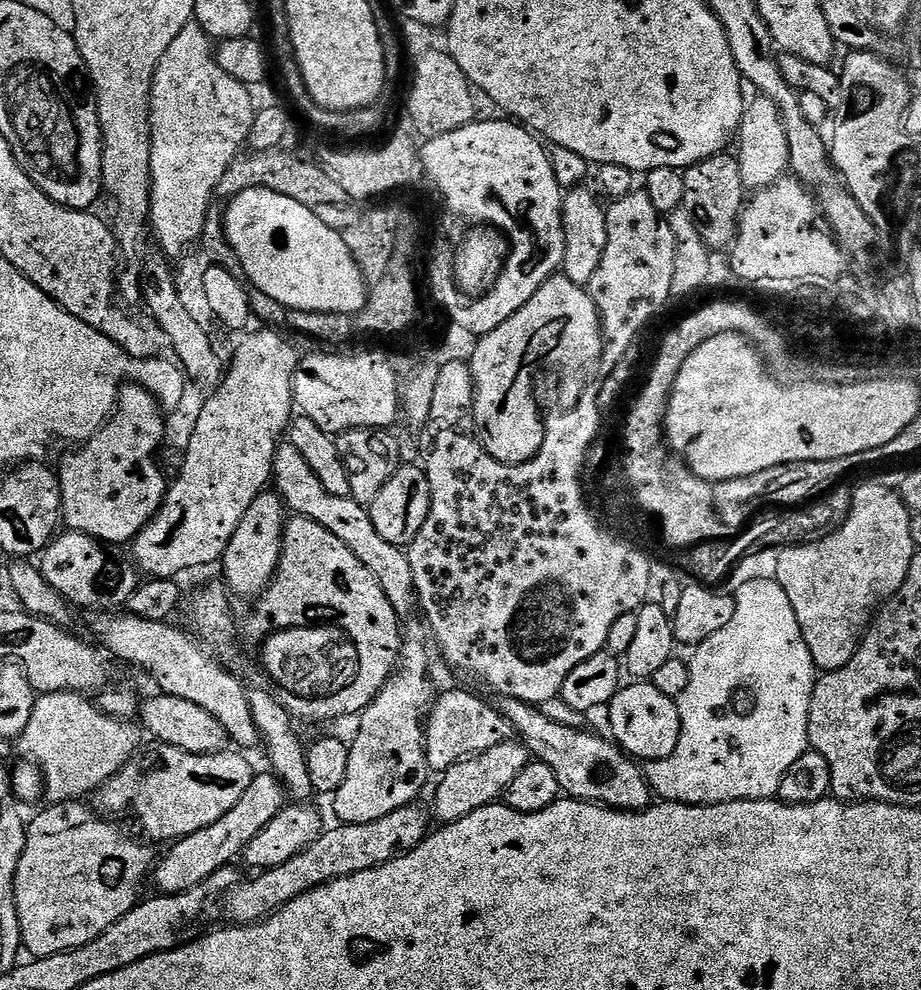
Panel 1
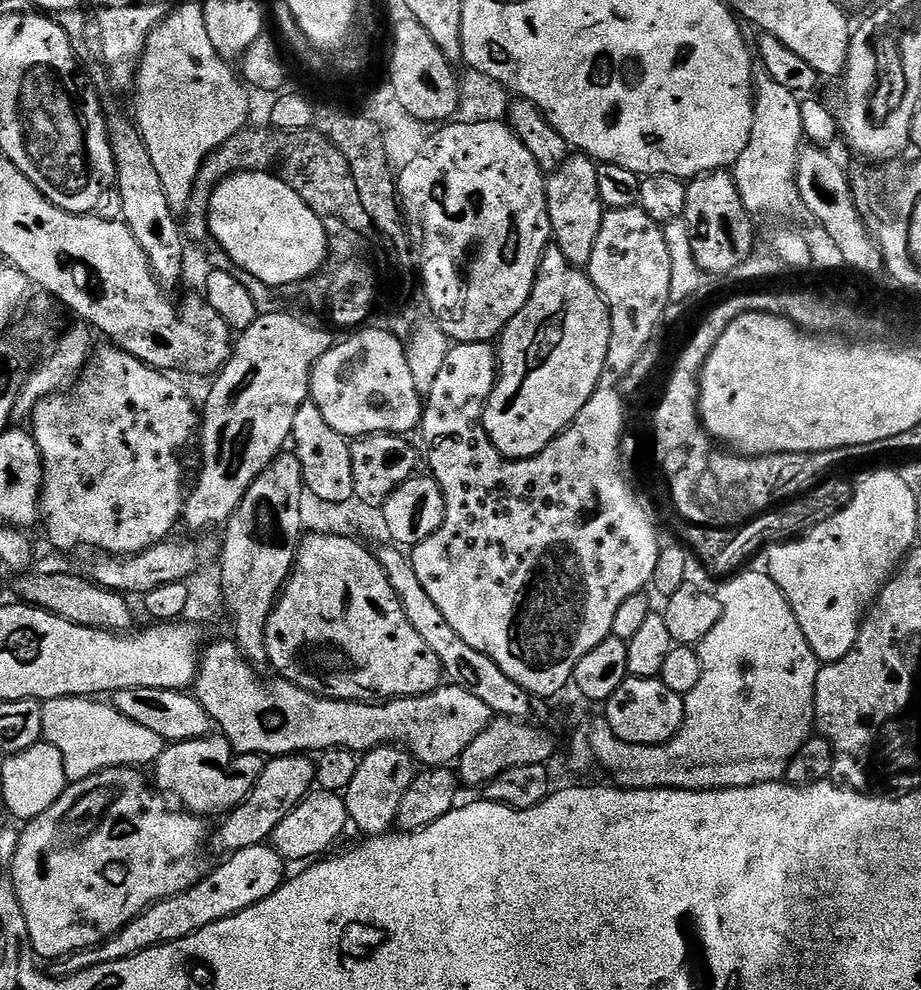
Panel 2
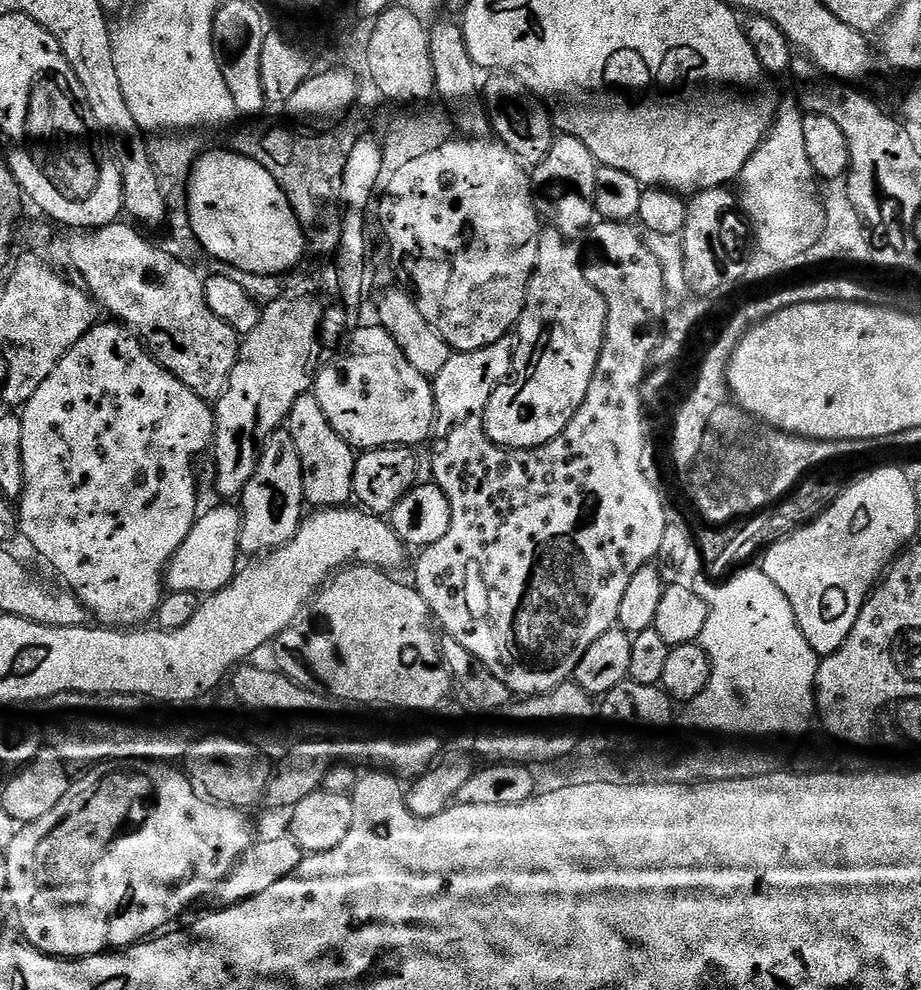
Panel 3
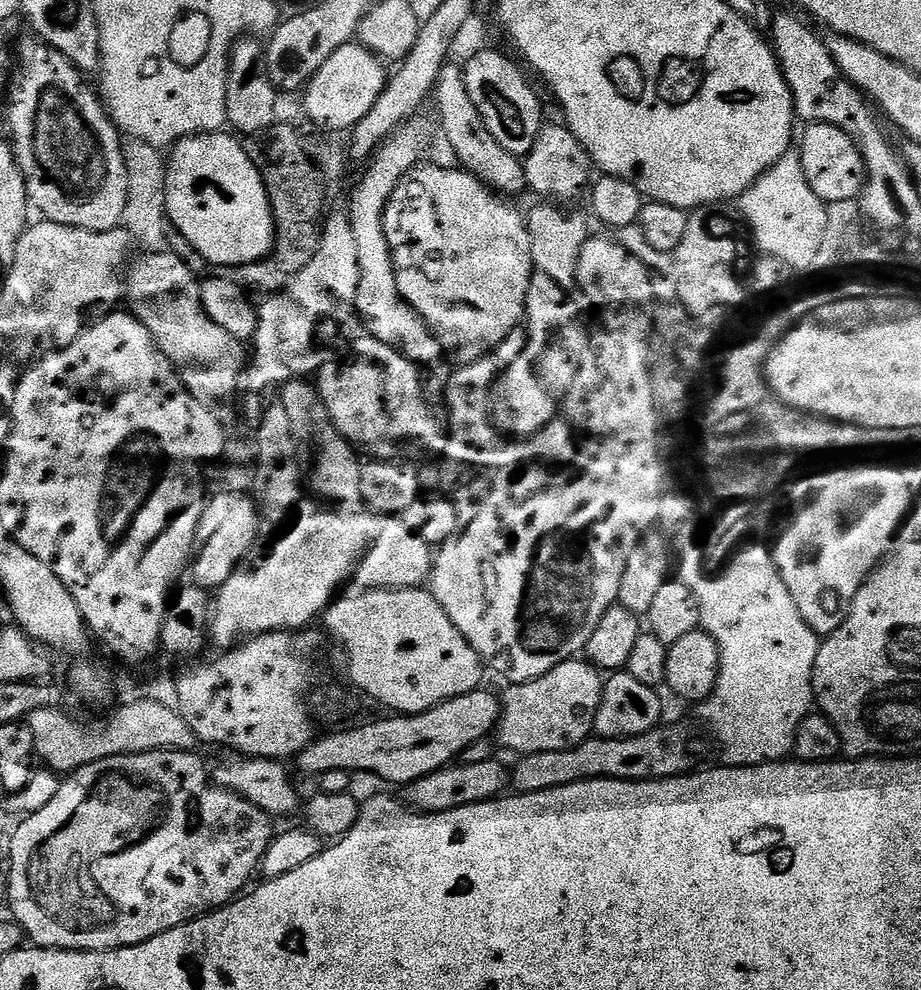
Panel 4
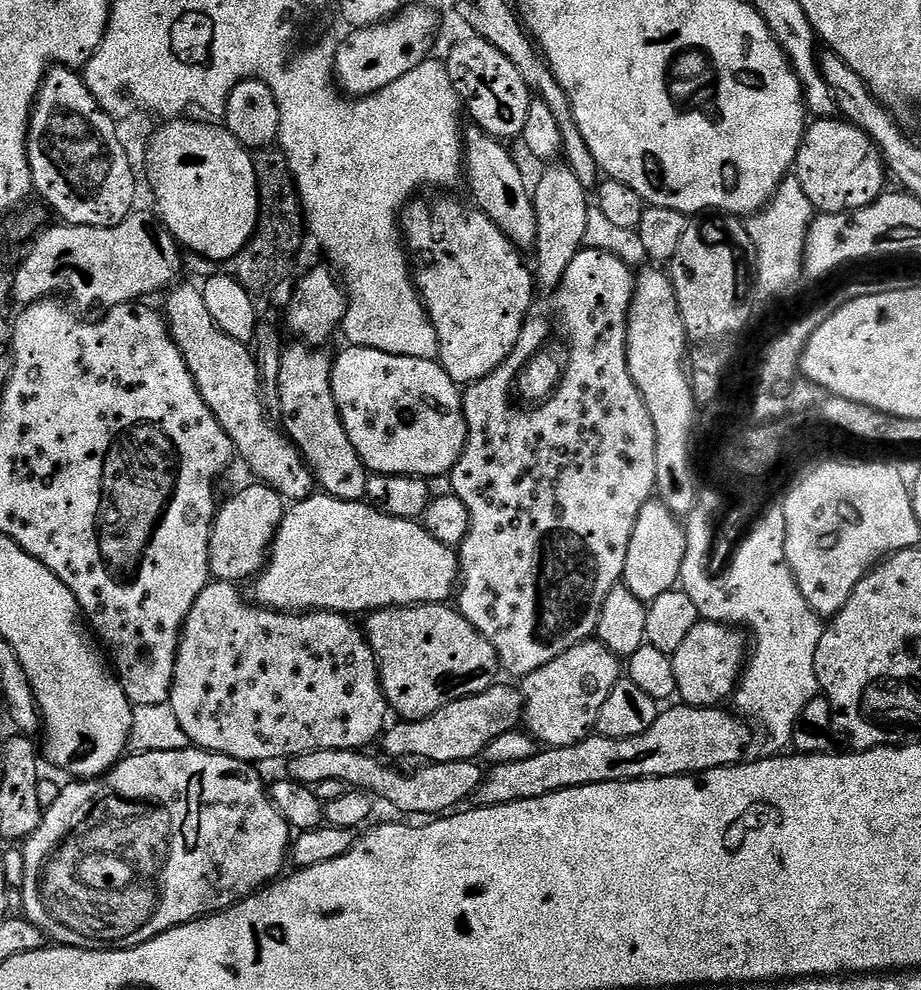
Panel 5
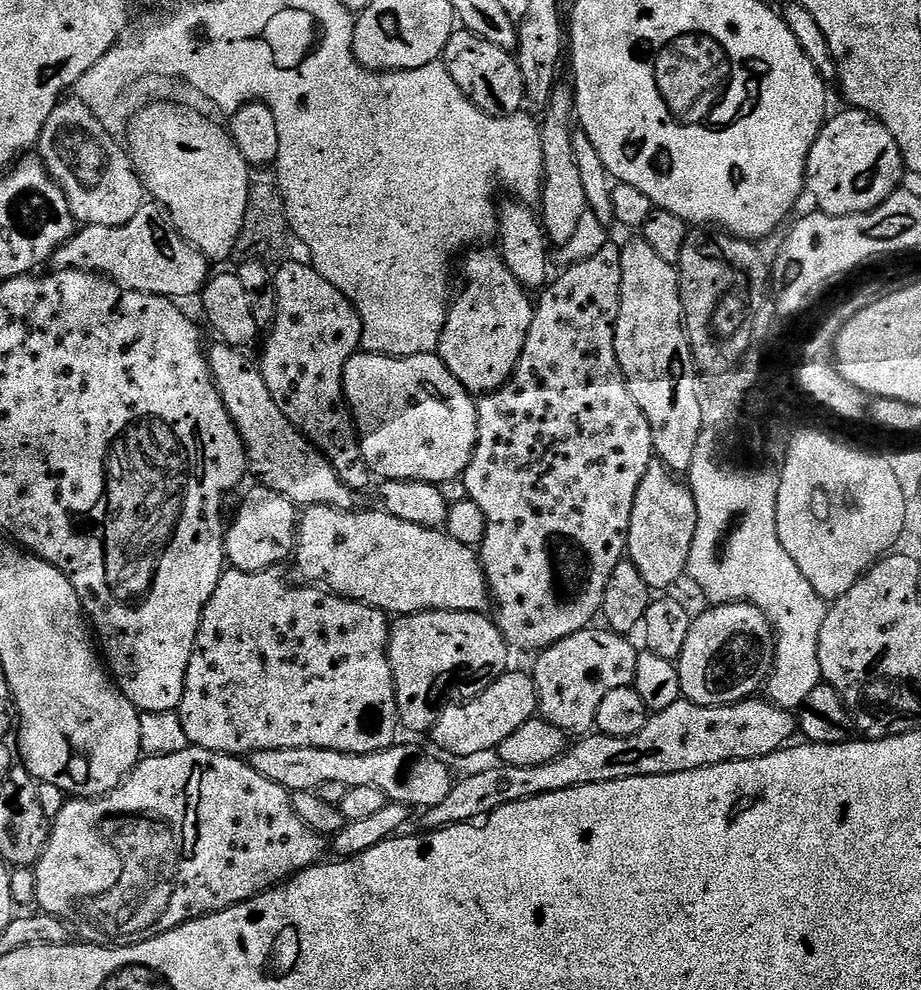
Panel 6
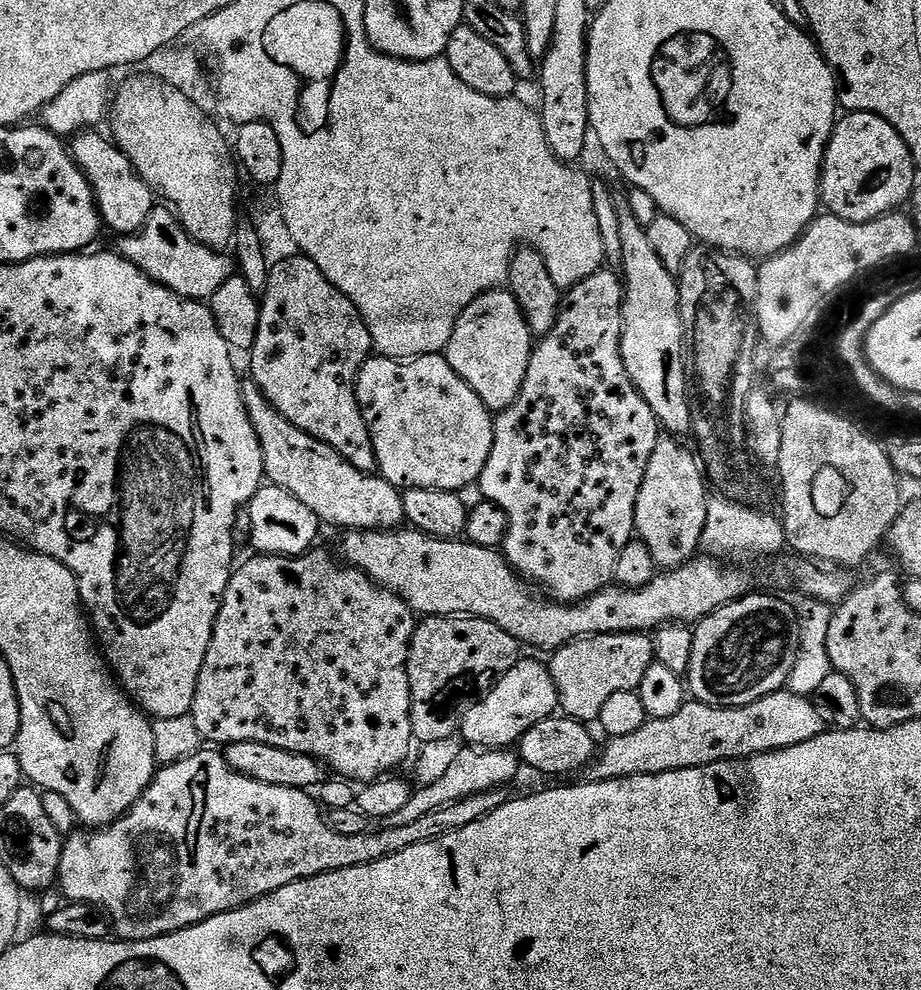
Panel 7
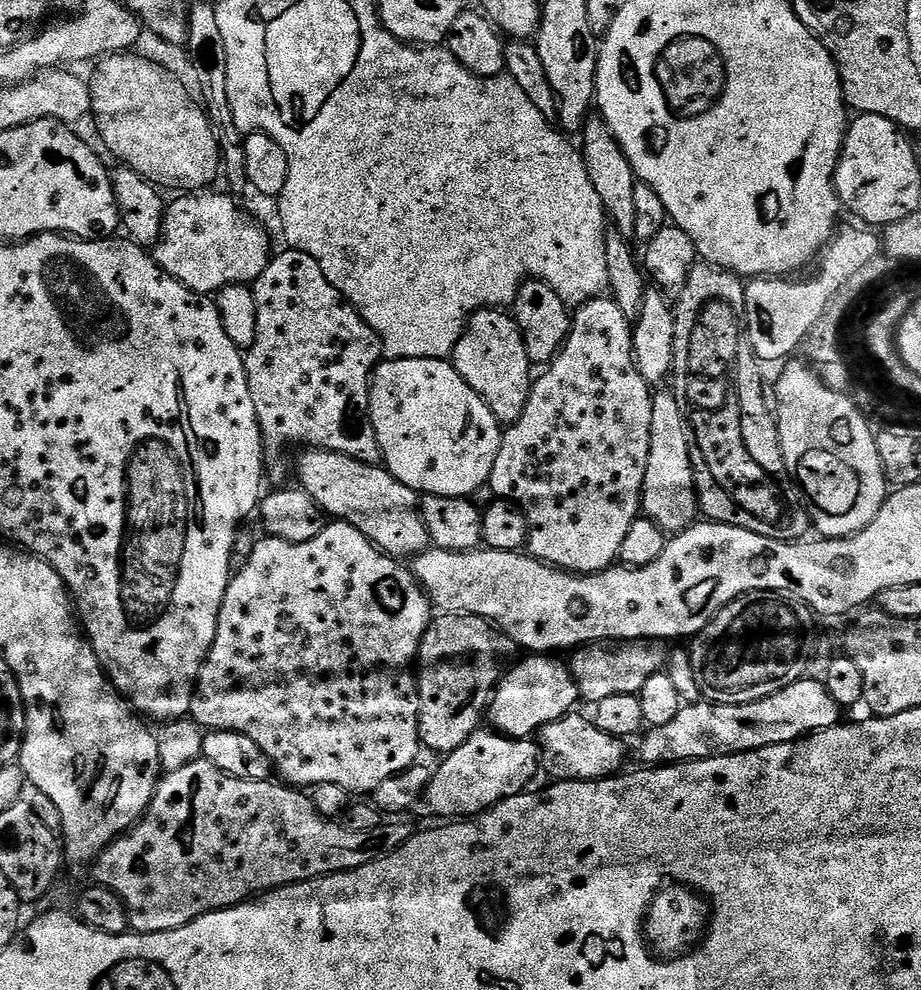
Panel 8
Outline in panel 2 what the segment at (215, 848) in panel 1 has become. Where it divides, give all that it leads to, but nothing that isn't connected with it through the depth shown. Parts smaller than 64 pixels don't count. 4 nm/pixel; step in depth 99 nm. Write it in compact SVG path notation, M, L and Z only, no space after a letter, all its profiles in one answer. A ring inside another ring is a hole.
M307 755L271 757L261 767L258 782L254 782L248 797L219 821L220 829L217 832L215 829L210 840L211 847L224 852L220 854L231 854L246 850L246 846L258 846L271 841L278 822L282 822L282 818L290 814L290 810L294 810L304 801L305 796L313 791L315 782L316 765Z

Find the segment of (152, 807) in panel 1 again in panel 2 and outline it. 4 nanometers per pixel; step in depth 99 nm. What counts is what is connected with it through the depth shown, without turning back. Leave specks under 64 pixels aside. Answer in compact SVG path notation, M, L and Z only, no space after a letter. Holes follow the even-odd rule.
M209 734L203 736L201 740L181 740L169 743L154 765L154 771L156 771L154 784L161 793L167 794L169 797L177 796L184 803L181 805L187 811L201 818L216 815L219 817L221 814L227 814L232 809L237 808L248 797L254 782L258 782L261 767L261 757L251 756L248 752L236 752L234 754L230 741L219 734Z

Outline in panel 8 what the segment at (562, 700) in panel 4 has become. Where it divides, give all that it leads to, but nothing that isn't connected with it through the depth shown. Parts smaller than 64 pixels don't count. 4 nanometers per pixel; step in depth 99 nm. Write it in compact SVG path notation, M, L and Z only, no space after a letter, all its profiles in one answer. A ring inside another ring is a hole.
M654 640L601 642L575 649L571 653L570 667L580 691L581 701L589 700L589 705L594 706L602 702L602 698L611 698L613 694L639 694L649 678L665 671L668 653L669 649L663 643Z

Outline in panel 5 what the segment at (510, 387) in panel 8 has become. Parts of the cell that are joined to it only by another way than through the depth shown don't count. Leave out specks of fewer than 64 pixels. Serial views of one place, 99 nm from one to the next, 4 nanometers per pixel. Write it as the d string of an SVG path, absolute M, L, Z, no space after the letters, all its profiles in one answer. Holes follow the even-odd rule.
M424 198L413 199L402 213L406 251L414 265L416 290L438 334L438 362L457 386L467 386L498 370L498 366L506 362L510 350L514 350L528 313L534 308L534 272L529 265L528 268L524 265L521 249L512 244L508 235L485 212L472 206L467 208L456 200L436 200L428 205L420 199Z

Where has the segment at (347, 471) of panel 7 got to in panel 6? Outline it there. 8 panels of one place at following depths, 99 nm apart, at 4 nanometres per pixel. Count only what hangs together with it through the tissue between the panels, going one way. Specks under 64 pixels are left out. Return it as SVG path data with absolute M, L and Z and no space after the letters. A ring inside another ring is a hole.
M216 342L213 348L211 345L206 355L218 394L248 451L251 475L256 475L263 487L290 498L290 502L298 506L325 504L331 508L355 509L357 493L340 481L324 453L293 426L282 410L278 410L278 402L274 402L270 390L266 390L259 363L251 360L247 351L231 348L223 342Z

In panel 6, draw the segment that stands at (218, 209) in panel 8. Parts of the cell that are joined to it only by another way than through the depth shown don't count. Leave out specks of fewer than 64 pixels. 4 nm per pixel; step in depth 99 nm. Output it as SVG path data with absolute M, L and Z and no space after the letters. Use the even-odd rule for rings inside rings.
M146 202L130 222L117 228L83 225L53 254L50 264L57 272L94 272L107 276L123 288L167 296L177 302L183 301L183 296L199 297L210 279L209 260L180 237L180 231L168 219L167 211L155 202Z

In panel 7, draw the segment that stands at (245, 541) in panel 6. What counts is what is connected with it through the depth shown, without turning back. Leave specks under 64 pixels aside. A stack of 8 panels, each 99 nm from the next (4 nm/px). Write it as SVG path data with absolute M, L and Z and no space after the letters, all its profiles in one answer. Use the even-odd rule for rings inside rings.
M265 483L260 487L246 506L247 512L248 536L256 547L255 551L266 556L300 556L304 552L311 552L315 545L312 543L322 531L318 514L276 484Z

